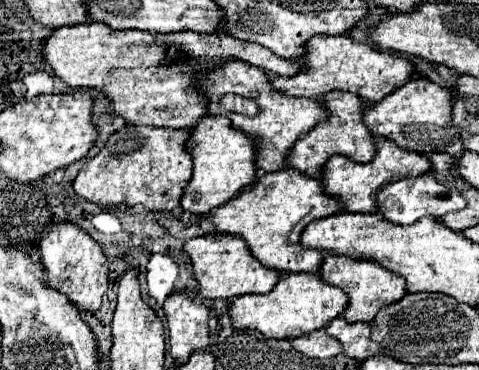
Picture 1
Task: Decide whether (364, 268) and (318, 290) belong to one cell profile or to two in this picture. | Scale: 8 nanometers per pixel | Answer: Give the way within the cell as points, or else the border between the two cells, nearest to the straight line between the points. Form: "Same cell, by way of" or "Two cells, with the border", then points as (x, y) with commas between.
Two cells, with the border (319, 274), (324, 281), (334, 285), (334, 287), (339, 287), (348, 295), (349, 303), (343, 316)

